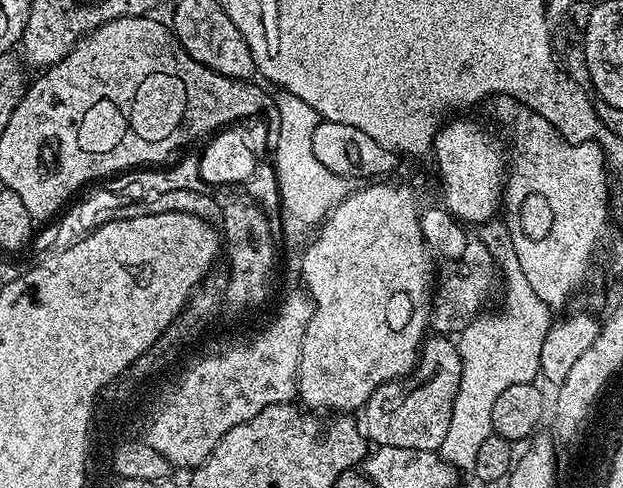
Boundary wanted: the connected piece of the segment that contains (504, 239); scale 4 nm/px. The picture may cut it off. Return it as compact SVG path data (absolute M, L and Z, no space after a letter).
M493 218L479 225L478 235L486 250L490 250L502 277L504 305L500 312L489 311L483 318L470 321L458 333L462 382L454 400L454 414L450 414L446 442L442 442L439 450L445 462L457 470L472 469L482 442L494 434L490 414L495 400L510 386L531 384L537 379L535 376L541 375L542 342L546 342L546 334L554 326L553 309L534 294L530 282L526 282L526 274L522 274L522 266L518 266L518 254L503 219Z

